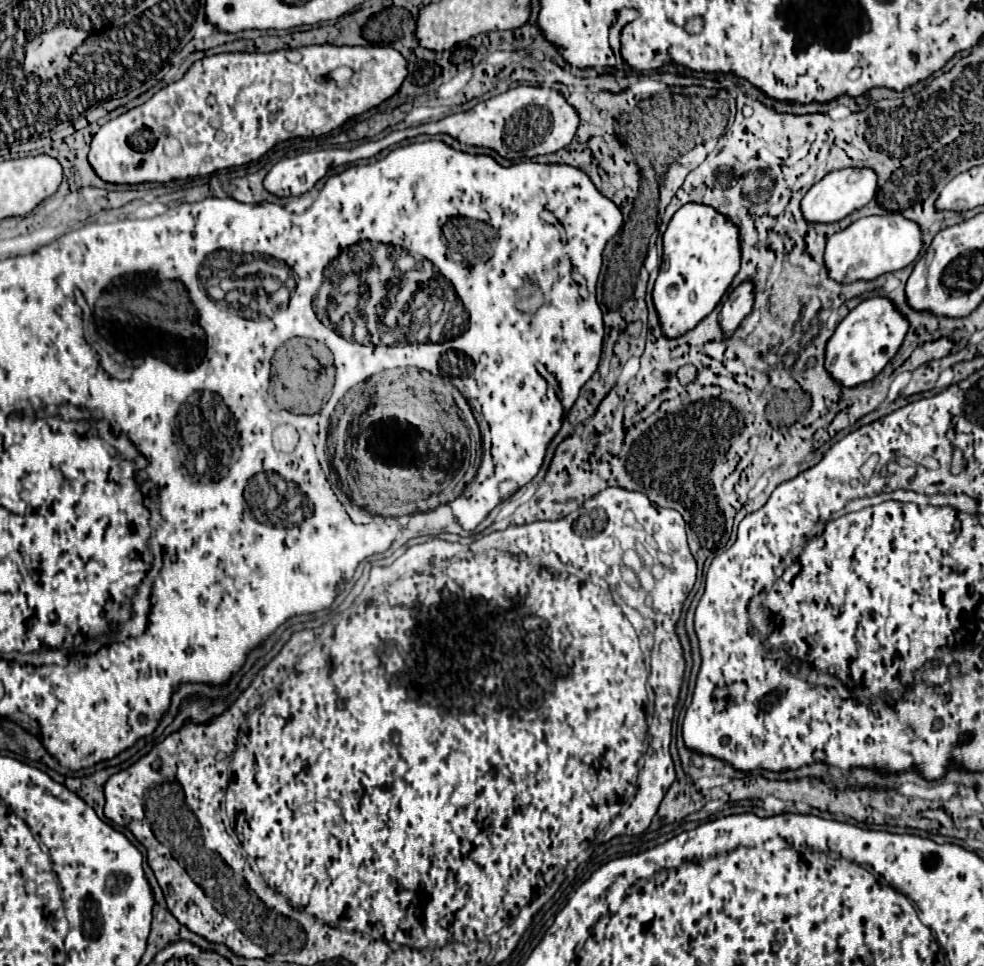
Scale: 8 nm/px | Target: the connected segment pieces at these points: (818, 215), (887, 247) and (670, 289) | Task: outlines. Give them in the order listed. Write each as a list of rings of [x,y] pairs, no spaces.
[[[845,168],[827,174],[821,182],[817,182],[801,200],[801,212],[805,222],[809,224],[833,224],[841,222],[851,212],[863,208],[869,204],[869,200],[877,192],[877,174],[873,170],[861,170],[861,168]]]
[[[901,214],[869,216],[853,222],[843,232],[833,234],[825,246],[825,268],[831,280],[851,284],[857,280],[875,280],[887,272],[897,272],[915,262],[921,250],[921,230],[913,220]]]
[[[685,204],[663,234],[663,262],[653,288],[653,304],[663,336],[683,336],[695,328],[727,292],[739,270],[739,232],[723,214],[705,204]]]

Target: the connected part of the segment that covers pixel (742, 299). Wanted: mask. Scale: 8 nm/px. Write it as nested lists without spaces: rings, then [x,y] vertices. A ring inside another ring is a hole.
[[[743,282],[729,294],[727,302],[721,306],[719,326],[723,332],[723,340],[733,336],[733,332],[739,328],[739,324],[751,312],[751,308],[753,308],[753,284]]]

